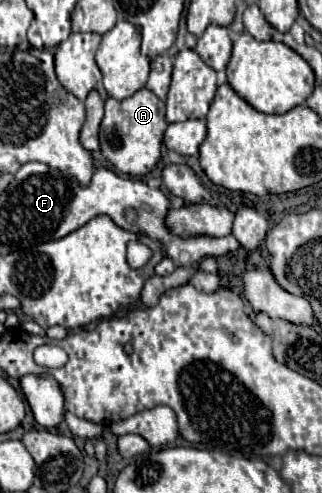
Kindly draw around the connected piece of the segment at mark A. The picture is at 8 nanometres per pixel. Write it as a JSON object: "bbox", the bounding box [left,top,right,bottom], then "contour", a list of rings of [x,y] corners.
{"bbox":[100,89,168,177],"contour":[[[148,89],[136,91],[132,97],[122,101],[108,97],[104,119],[100,123],[100,149],[102,155],[122,173],[132,177],[142,177],[152,171],[160,159],[164,129],[168,127],[164,119],[166,105]]]}

